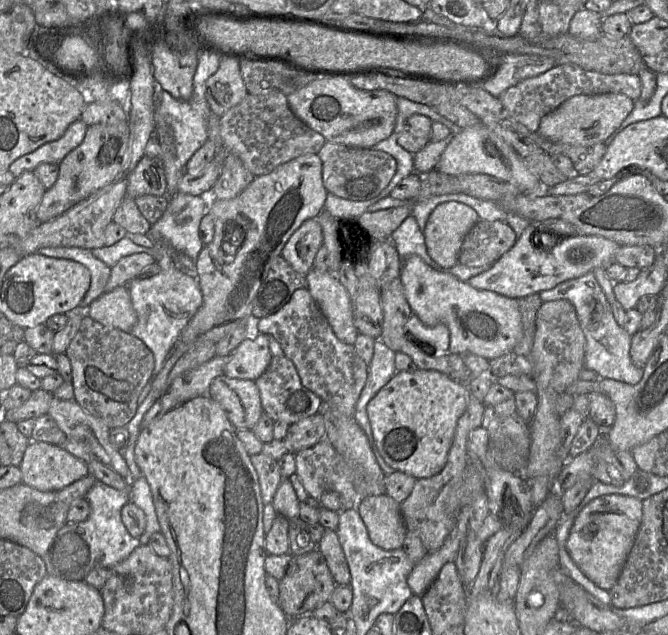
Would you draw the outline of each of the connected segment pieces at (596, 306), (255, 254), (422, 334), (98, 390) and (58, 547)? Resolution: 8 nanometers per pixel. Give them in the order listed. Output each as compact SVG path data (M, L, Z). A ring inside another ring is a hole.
M594 271L566 280L552 289L541 291L538 295L542 302L564 299L573 304L585 336L585 368L596 372L600 378L631 385L637 384L642 379L644 367L635 366L630 358L631 336L615 320L612 308L595 278Z
M306 154L299 156L295 159L292 159L286 163L283 163L279 166L277 166L275 169L273 169L270 173L257 176L246 188L243 190L239 195L237 195L235 198L227 199L227 200L218 200L218 199L212 199L210 202L208 201L208 212L211 212L215 219L215 234L213 237L213 240L207 244L204 245L204 247L201 249L200 254L198 255L196 259L196 269L197 269L197 279L203 294L203 302L200 308L197 310L197 312L194 314L194 316L189 320L187 325L184 327L184 329L181 331L178 342L183 343L193 343L197 338L206 338L207 340L210 340L214 343L218 343L222 338L224 338L229 332L235 330L240 325L244 325L247 321L250 320L251 329L253 330L253 322L252 319L252 307L253 307L253 301L255 297L257 296L259 289L262 286L262 283L267 275L267 272L269 271L271 267L271 261L281 256L282 250L285 246L285 244L288 242L289 238L292 236L292 234L307 220L310 218L318 217L320 213L325 209L325 202L326 198L328 196L328 191L326 190L324 184L323 184L323 177L322 177L322 160L318 156L318 154ZM232 225L238 225L243 228L245 232L245 239L241 247L239 248L234 260L232 262L226 262L224 257L224 252L222 249L222 245L224 243L224 237L226 233L228 232L228 228Z
M412 313L406 323L406 332L415 343L427 347L432 353L448 353L450 332L445 324L427 326Z
M87 315L65 354L71 362L74 400L111 429L126 426L136 414L138 397L154 369L148 346L132 333L103 325Z
M96 481L84 499L90 506L89 517L81 522L66 523L42 556L47 575L67 581L83 581L91 570L109 569L141 545L139 539L128 533L121 520L121 510L129 502L129 493Z

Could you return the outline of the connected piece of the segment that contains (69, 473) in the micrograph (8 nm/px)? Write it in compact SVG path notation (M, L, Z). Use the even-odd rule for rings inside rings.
M31 441L20 463L22 483L39 491L58 491L87 475L87 463L60 446Z

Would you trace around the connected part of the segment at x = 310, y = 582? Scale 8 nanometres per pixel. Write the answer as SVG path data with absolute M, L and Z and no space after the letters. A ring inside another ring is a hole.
M316 548L293 556L285 576L280 580L278 603L288 618L312 615L314 610L330 601L336 586L325 557Z

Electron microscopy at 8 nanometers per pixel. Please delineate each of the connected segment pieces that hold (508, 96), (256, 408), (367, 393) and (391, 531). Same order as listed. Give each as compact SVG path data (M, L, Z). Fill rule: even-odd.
M560 64L538 76L524 79L509 87L499 96L499 99L511 117L531 132L536 132L542 117L555 110L567 99L576 95L594 95L609 92L622 93L633 100L637 100L641 95L640 78L636 74L603 74L597 71L585 70L575 64Z
M222 374L212 380L208 395L222 406L236 429L252 430L263 414L260 392L253 380Z
M381 339L376 340L372 360L368 366L366 383L355 406L354 418L366 433L372 446L375 444L367 415L367 405L397 372L395 354L396 352L388 348Z
M387 494L371 495L360 499L356 508L376 546L384 550L402 547L408 531L400 503Z

